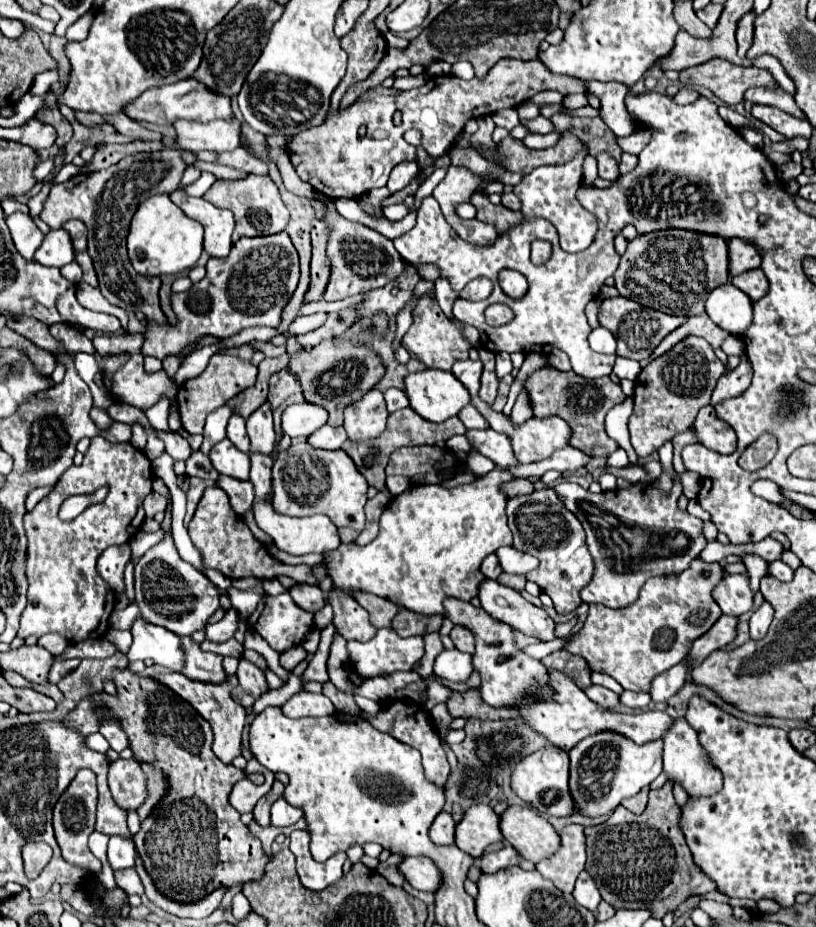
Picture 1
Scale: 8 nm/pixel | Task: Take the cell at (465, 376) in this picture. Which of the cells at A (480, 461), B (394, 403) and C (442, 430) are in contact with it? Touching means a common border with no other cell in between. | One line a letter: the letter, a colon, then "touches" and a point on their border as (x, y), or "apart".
A: apart
B: apart
C: apart

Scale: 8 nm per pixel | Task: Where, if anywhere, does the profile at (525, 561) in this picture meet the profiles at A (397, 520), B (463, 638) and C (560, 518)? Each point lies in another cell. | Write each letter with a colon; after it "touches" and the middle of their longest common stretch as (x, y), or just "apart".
A: touches (502, 546)
B: apart
C: touches (530, 555)

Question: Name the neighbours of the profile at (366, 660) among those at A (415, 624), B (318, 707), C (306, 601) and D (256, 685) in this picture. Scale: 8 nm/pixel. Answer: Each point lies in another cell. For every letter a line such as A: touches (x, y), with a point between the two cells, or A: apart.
A: touches (405, 636)
B: apart
C: apart
D: apart

